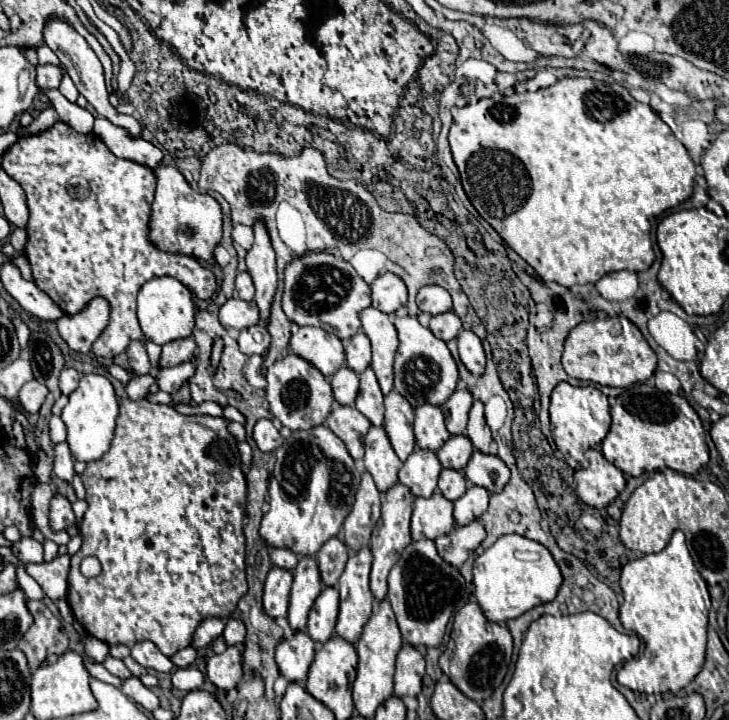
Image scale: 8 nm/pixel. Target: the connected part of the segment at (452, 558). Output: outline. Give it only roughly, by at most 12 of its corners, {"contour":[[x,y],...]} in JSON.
{"contour":[[477,519],[455,525],[435,545],[445,561],[461,567],[481,545]]}

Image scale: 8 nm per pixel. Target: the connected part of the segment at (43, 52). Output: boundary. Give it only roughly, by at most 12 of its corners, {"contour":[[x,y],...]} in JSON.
{"contour":[[45,45],[35,47],[37,63],[59,63],[57,55]]}

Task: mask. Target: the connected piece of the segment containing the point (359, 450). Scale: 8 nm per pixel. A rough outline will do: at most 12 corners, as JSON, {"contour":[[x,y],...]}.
{"contour":[[335,403],[327,427],[355,461],[371,421],[355,407]]}

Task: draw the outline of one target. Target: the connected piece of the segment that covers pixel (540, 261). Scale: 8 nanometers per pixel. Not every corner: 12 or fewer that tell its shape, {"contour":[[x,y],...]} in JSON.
{"contour":[[617,83],[453,107],[467,197],[545,283],[655,261],[695,163]]}

